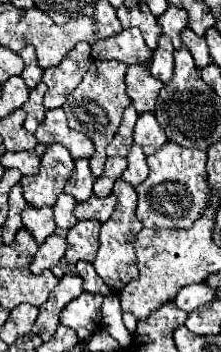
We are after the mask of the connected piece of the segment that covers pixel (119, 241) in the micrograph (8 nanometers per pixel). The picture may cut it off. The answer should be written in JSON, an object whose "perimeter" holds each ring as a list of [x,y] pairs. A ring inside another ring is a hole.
{"perimeter":[[[117,180],[115,186],[113,186],[113,194],[119,198],[119,204],[113,210],[111,218],[101,226],[99,248],[97,248],[97,256],[95,256],[93,266],[95,266],[97,274],[101,276],[101,280],[115,294],[119,294],[125,288],[125,284],[129,284],[129,280],[137,278],[137,258],[135,258],[135,252],[133,252],[133,238],[143,226],[135,216],[135,208],[137,208],[135,188],[131,184],[125,184],[125,180]]]}

